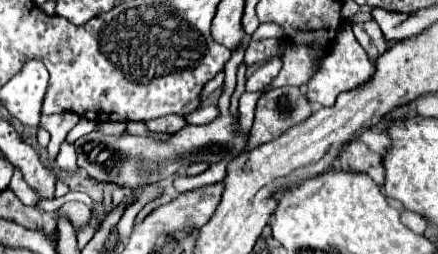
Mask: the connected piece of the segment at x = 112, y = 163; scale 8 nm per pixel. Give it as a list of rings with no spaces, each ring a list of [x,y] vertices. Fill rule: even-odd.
[[[248,38],[240,46],[240,50],[234,50],[231,58],[225,65],[224,84],[222,96],[218,100],[218,116],[204,126],[182,126],[178,132],[170,134],[168,140],[156,140],[152,136],[132,136],[128,132],[124,134],[102,134],[102,132],[90,132],[74,142],[76,154],[78,154],[78,166],[88,172],[90,178],[98,182],[112,182],[120,188],[126,188],[130,192],[138,192],[148,184],[156,184],[162,180],[168,180],[174,174],[180,174],[184,168],[188,168],[194,162],[222,162],[240,156],[246,150],[248,134],[238,134],[238,118],[230,114],[230,94],[234,92],[237,83],[237,71],[243,62],[244,52],[248,48]]]

